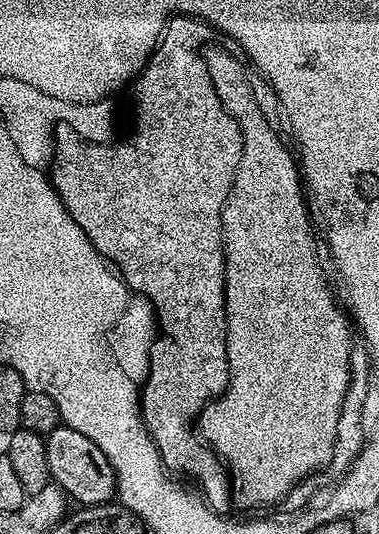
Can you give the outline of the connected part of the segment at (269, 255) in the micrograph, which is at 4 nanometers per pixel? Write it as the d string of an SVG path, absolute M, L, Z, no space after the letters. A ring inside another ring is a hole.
M210 46L206 48L203 56L207 62L207 69L216 90L216 95L219 98L219 106L222 110L227 111L228 114L231 115L233 121L239 126L240 141L237 148L237 154L239 157L237 173L233 177L231 192L225 201L225 205L223 206L223 216L221 217L221 225L223 226L223 298L227 301L227 388L223 390L223 394L220 395L216 401L205 404L203 410L199 412L197 416L197 431L201 436L202 442L206 444L210 450L214 451L225 464L226 470L234 473L236 478L236 498L239 498L239 502L266 502L267 499L274 499L276 495L282 495L283 491L286 491L287 487L291 486L292 480L298 479L299 475L303 475L303 473L310 470L311 467L319 466L319 463L323 463L324 459L327 459L327 455L330 454L331 443L329 438L334 438L334 416L337 416L339 406L339 402L336 401L336 399L342 398L343 386L346 382L347 376L347 327L344 327L343 318L340 318L339 312L335 310L335 306L332 306L331 299L327 299L327 291L323 291L323 275L325 274L325 271L315 271L315 247L311 247L311 231L307 231L307 215L303 215L303 203L299 203L299 194L305 191L305 184L301 178L301 168L297 162L296 156L293 154L290 146L287 148L286 145L279 140L279 136L281 136L280 132L270 128L268 122L265 121L264 114L260 112L260 107L256 104L256 98L254 97L255 87L253 86L253 83L250 83L250 81L247 80L248 68L246 66L243 68L242 65L239 64L238 59L235 56L230 55L229 52L219 47L209 47ZM319 399L327 399L327 404L323 404Z

